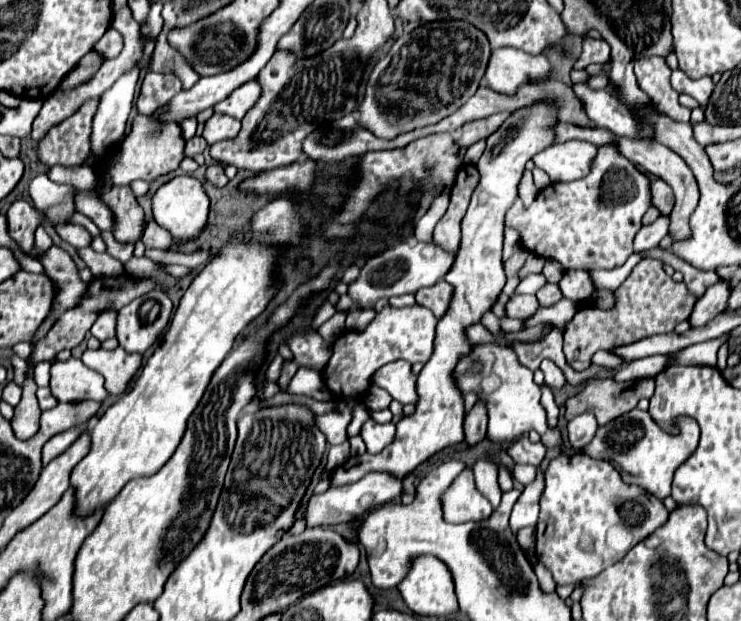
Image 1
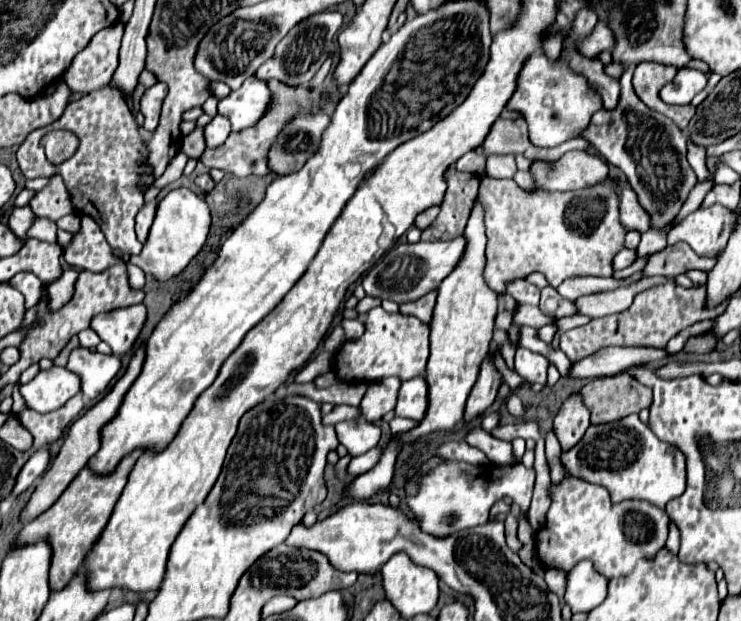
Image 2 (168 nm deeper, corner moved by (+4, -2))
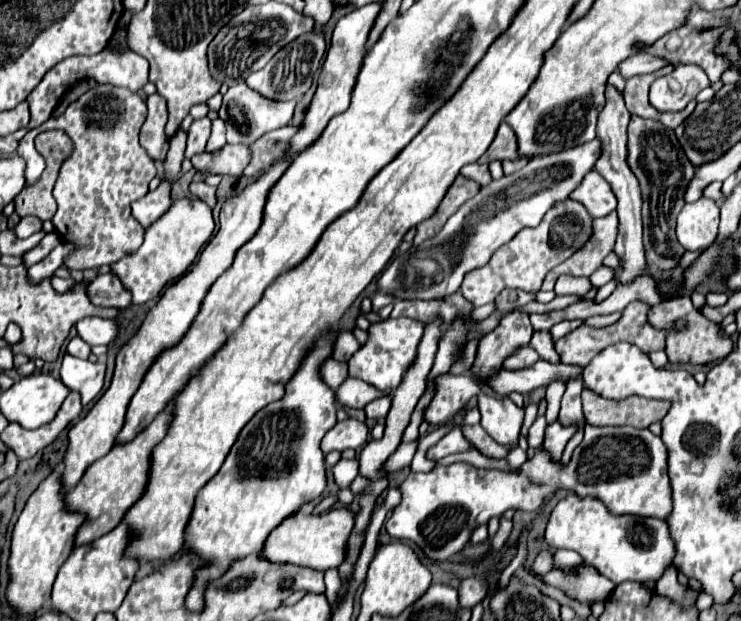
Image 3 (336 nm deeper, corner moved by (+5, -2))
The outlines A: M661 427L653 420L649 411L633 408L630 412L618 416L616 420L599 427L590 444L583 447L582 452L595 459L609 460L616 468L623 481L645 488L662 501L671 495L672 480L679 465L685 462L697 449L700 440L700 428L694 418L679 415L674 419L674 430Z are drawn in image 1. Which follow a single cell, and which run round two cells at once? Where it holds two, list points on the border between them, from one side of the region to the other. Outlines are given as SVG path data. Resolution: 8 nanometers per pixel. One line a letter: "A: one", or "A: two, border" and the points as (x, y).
A: one

